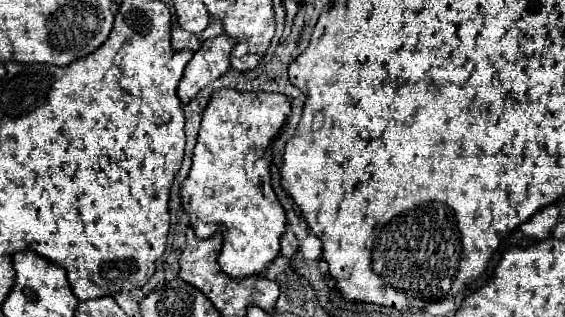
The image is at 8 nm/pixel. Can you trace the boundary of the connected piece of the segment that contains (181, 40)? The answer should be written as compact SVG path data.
M176 26L172 30L172 48L174 50L192 50L192 52L196 52L200 48L200 38L196 34L188 34L188 32L180 30L180 26Z

